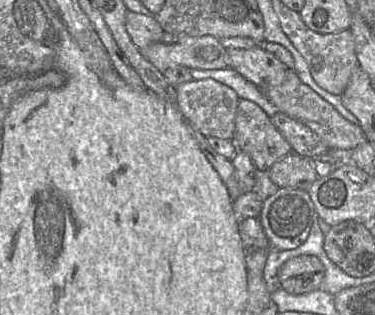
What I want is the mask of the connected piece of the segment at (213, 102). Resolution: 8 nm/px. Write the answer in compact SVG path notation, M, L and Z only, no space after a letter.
M192 79L176 88L177 109L184 119L205 137L234 140L235 116L240 98L236 92L214 79Z

